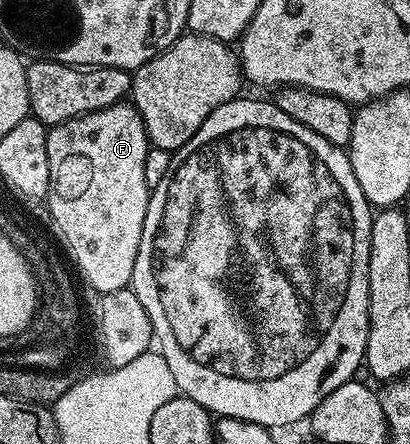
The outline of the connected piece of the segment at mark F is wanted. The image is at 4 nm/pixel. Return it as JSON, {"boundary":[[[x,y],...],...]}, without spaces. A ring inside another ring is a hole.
{"boundary":[[[128,101],[48,127],[48,211],[81,277],[101,295],[132,282],[150,194],[146,185],[149,146],[142,117]]]}

